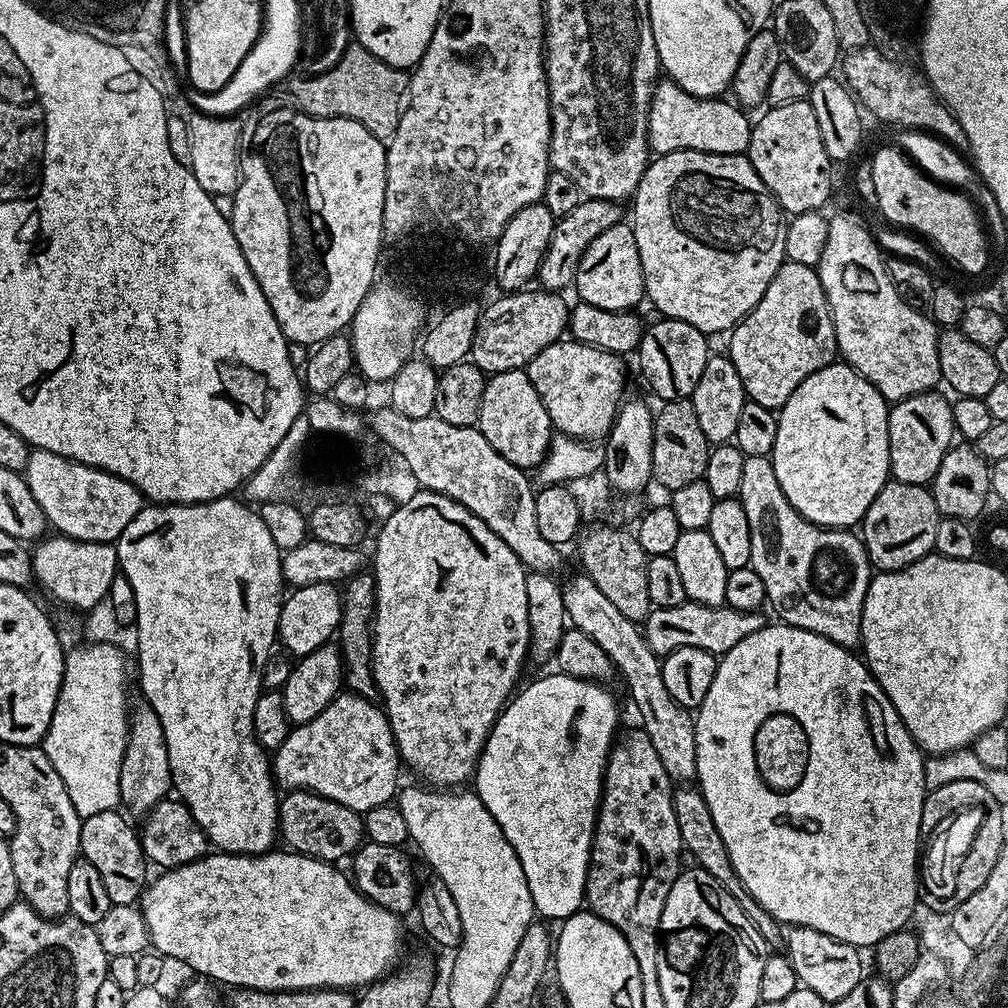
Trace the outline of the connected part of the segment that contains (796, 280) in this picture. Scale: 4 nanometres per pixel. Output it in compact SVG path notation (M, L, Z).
M793 260L781 264L758 306L731 329L728 338L726 354L734 362L734 370L738 370L738 378L742 378L745 397L758 406L783 408L790 394L810 374L833 363L838 356L834 322L819 271Z

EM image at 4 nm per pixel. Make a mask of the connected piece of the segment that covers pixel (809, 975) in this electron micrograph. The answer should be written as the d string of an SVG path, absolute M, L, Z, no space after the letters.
M795 926L787 929L786 940L787 936L786 955L794 966L797 981L803 987L814 990L814 994L818 994L818 998L822 998L825 1005L831 1006L834 1002L846 998L846 994L850 994L850 990L854 990L854 986L858 986L858 982L864 979L866 969L860 961L861 953L855 944L847 944L838 938L830 938L830 934L822 934L822 930Z

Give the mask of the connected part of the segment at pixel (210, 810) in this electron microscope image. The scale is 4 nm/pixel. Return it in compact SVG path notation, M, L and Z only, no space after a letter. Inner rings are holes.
M235 495L223 496L217 500L207 500L201 504L154 504L149 503L141 508L139 514L134 518L134 522L130 522L130 526L126 526L126 530L122 530L122 534L114 541L116 549L116 563L119 571L130 582L130 586L134 586L134 598L138 602L138 614L134 631L136 631L136 660L140 663L140 692L143 703L149 704L154 710L154 714L158 714L158 722L162 722L162 730L166 734L166 746L170 754L170 774L172 775L172 786L175 795L184 801L184 805L190 810L190 814L194 814L194 822L198 822L198 826L202 826L202 830L208 836L208 843L213 849L221 852L239 852L241 856L259 856L261 852L267 852L273 847L272 843L278 840L278 825L280 822L280 802L278 799L278 785L273 777L270 767L269 753L256 741L256 736L252 732L254 726L254 706L258 702L258 698L262 695L260 683L262 682L263 667L266 666L269 657L273 655L274 645L277 643L278 637L276 627L278 626L278 618L280 617L280 608L284 604L286 585L284 575L282 574L282 566L280 565L280 557L282 549L274 542L274 537L270 534L270 530L266 530L266 522L262 522L259 511L255 507L249 506L243 499L236 500Z

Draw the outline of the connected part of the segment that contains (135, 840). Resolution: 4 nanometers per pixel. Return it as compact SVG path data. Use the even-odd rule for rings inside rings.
M120 810L90 814L80 822L80 856L98 869L112 904L136 904L150 880L150 865L144 858L137 829L128 823L129 817Z

